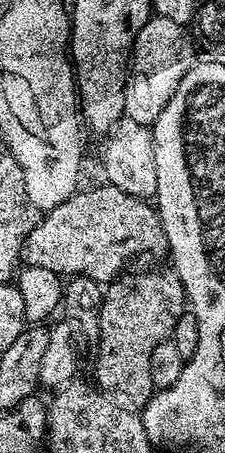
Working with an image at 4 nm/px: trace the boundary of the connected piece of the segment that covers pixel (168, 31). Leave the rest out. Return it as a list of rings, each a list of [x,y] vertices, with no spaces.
[[[158,16],[151,17],[145,28],[137,32],[135,46],[131,50],[123,109],[124,115],[137,120],[137,124],[154,127],[157,116],[161,116],[173,92],[177,92],[177,84],[181,84],[185,72],[196,61],[197,46],[192,35],[190,38],[187,33],[181,24],[173,24],[173,20]]]

